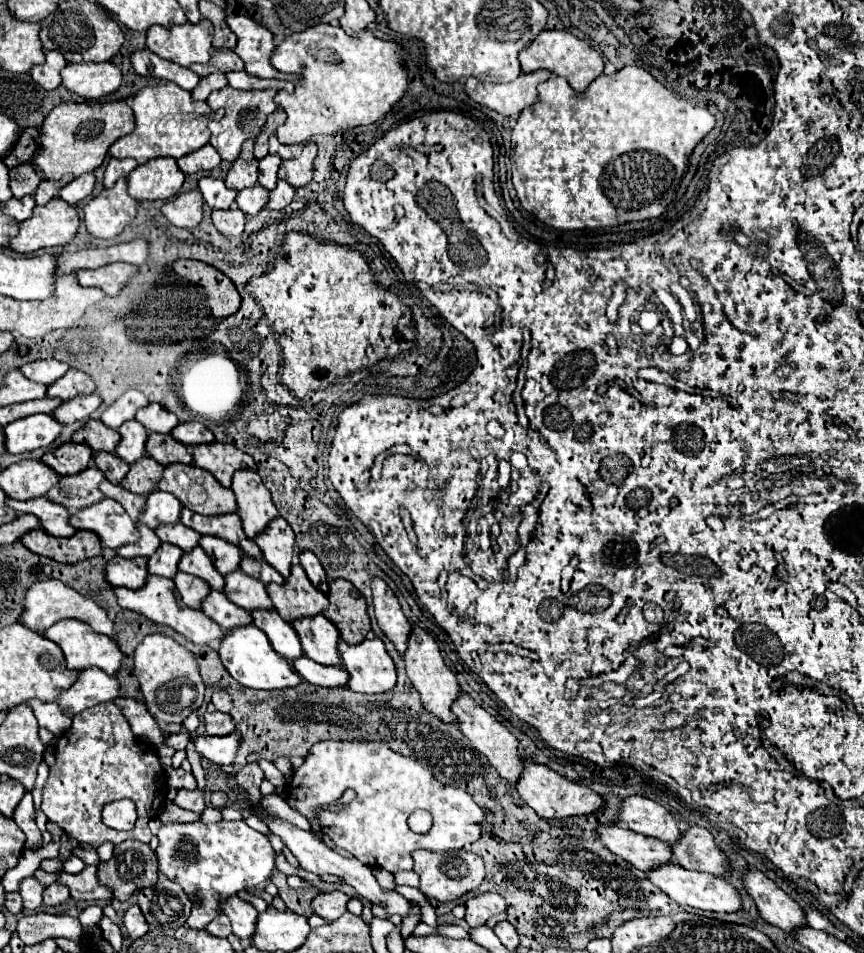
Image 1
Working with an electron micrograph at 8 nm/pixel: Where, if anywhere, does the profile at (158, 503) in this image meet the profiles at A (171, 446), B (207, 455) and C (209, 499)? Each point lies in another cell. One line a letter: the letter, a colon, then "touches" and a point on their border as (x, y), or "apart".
A: apart
B: apart
C: touches (171, 494)

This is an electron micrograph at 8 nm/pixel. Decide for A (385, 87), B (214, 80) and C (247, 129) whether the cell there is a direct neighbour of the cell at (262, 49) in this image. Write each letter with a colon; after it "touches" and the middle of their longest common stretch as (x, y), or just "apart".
A: touches (275, 67)
B: apart
C: touches (263, 77)

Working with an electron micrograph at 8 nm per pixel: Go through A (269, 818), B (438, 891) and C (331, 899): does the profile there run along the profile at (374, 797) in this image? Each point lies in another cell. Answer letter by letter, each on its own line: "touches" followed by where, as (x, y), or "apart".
A: touches (363, 862)
B: touches (434, 851)
C: apart

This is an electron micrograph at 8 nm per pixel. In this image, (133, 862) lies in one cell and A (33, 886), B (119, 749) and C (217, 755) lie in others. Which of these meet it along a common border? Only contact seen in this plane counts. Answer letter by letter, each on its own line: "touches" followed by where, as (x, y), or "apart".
A: apart
B: touches (132, 838)
C: apart

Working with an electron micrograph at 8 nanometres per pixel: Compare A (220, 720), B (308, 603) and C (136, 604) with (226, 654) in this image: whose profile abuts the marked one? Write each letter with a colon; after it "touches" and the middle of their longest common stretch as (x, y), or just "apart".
A: apart
B: apart
C: touches (221, 640)

